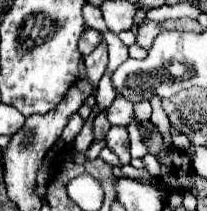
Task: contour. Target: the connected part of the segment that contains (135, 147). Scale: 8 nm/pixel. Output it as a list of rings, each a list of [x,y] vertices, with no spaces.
[[[133,117],[133,122],[126,127],[130,139],[130,154],[132,158],[142,158],[148,153],[146,146],[142,142],[137,123],[136,118]]]

